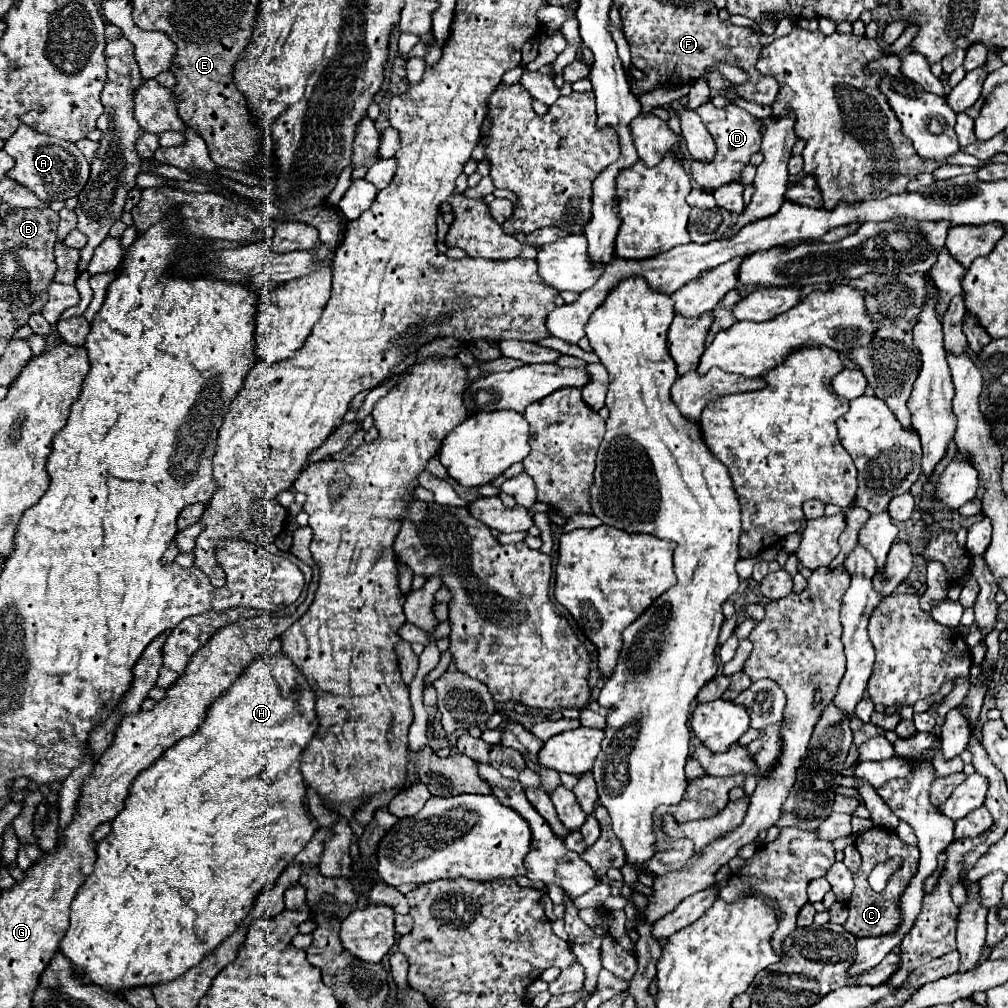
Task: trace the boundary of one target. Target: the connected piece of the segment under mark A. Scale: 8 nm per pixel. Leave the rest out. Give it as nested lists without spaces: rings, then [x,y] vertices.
[[[20,126],[4,144],[4,150],[16,160],[16,166],[6,174],[18,184],[30,188],[40,200],[68,200],[78,196],[90,176],[90,164],[76,148],[62,138],[40,134],[30,126]]]

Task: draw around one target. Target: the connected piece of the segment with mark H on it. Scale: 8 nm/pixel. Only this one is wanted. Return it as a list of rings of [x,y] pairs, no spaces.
[[[258,656],[244,674],[210,706],[206,720],[202,726],[178,740],[172,748],[168,748],[152,768],[146,768],[138,774],[134,784],[130,784],[130,792],[124,804],[124,810],[112,820],[110,834],[98,844],[98,860],[94,864],[92,874],[78,888],[72,904],[70,904],[70,928],[66,930],[60,952],[70,960],[76,974],[80,974],[82,982],[96,984],[110,994],[122,994],[122,990],[138,988],[138,986],[156,986],[170,980],[176,980],[186,970],[194,968],[206,954],[210,954],[222,940],[226,940],[234,930],[238,930],[238,922],[242,922],[252,910],[254,900],[266,888],[272,888],[284,868],[296,858],[296,854],[310,842],[314,832],[318,830],[318,822],[314,822],[306,810],[306,788],[304,778],[300,774],[300,754],[312,736],[318,730],[318,718],[314,710],[314,692],[310,690],[304,674],[294,668],[294,664],[284,656]]]

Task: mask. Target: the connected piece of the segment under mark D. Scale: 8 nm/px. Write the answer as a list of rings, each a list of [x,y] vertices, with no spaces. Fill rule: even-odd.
[[[710,101],[696,109],[696,113],[700,116],[702,122],[708,128],[708,132],[712,134],[714,142],[716,142],[716,156],[712,162],[704,164],[700,160],[692,160],[690,162],[690,176],[696,184],[704,186],[704,188],[720,188],[728,182],[736,182],[744,170],[744,166],[750,162],[750,156],[754,152],[760,150],[760,122],[748,114],[746,110],[738,108],[736,104],[728,104],[724,108],[716,108]]]

